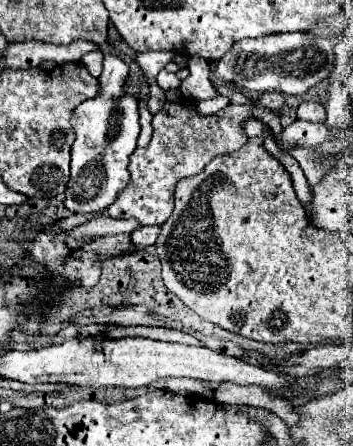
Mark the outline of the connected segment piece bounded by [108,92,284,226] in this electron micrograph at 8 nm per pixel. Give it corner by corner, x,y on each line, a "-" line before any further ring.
262,94
260,98
250,100
250,104
228,104
224,110
202,116
196,110
196,104
184,96
178,102
166,102
152,118
152,140
146,148
136,148
132,154
132,178
126,190
120,192
120,198
108,208
112,218
136,218
144,226
162,226
174,210
174,188
182,178
194,176
194,166
190,158
196,158
196,174
200,174
206,164
218,154
230,154
240,150
248,136
244,132
244,122
254,118
254,108
268,108
276,116
284,106
282,94

